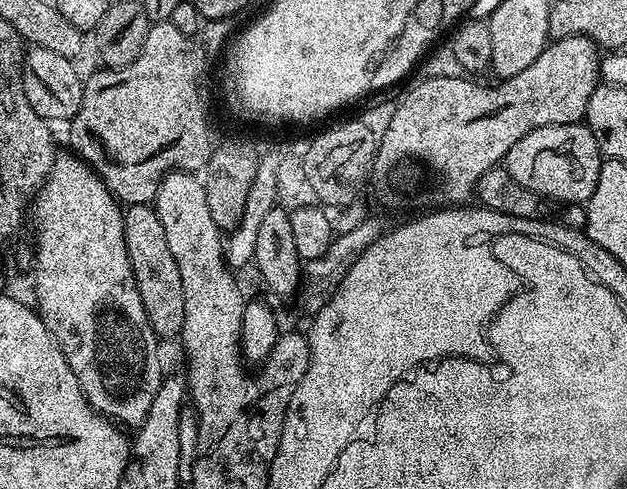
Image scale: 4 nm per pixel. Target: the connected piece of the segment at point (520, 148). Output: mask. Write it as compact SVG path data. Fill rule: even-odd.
M585 123L543 126L526 134L514 143L503 162L507 172L519 185L523 185L544 200L586 204L600 176L603 156L596 138Z

